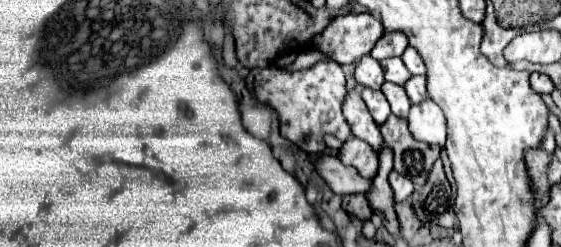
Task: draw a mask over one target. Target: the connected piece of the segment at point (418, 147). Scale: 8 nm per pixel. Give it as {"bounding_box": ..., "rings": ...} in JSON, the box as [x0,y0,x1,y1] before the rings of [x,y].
{"bounding_box":[380,114,440,186],"rings":[[[390,114],[380,126],[380,132],[388,148],[394,152],[394,170],[408,176],[414,186],[422,186],[432,170],[432,164],[440,156],[440,148],[414,140],[414,136],[410,136],[408,122],[394,114]]]}

